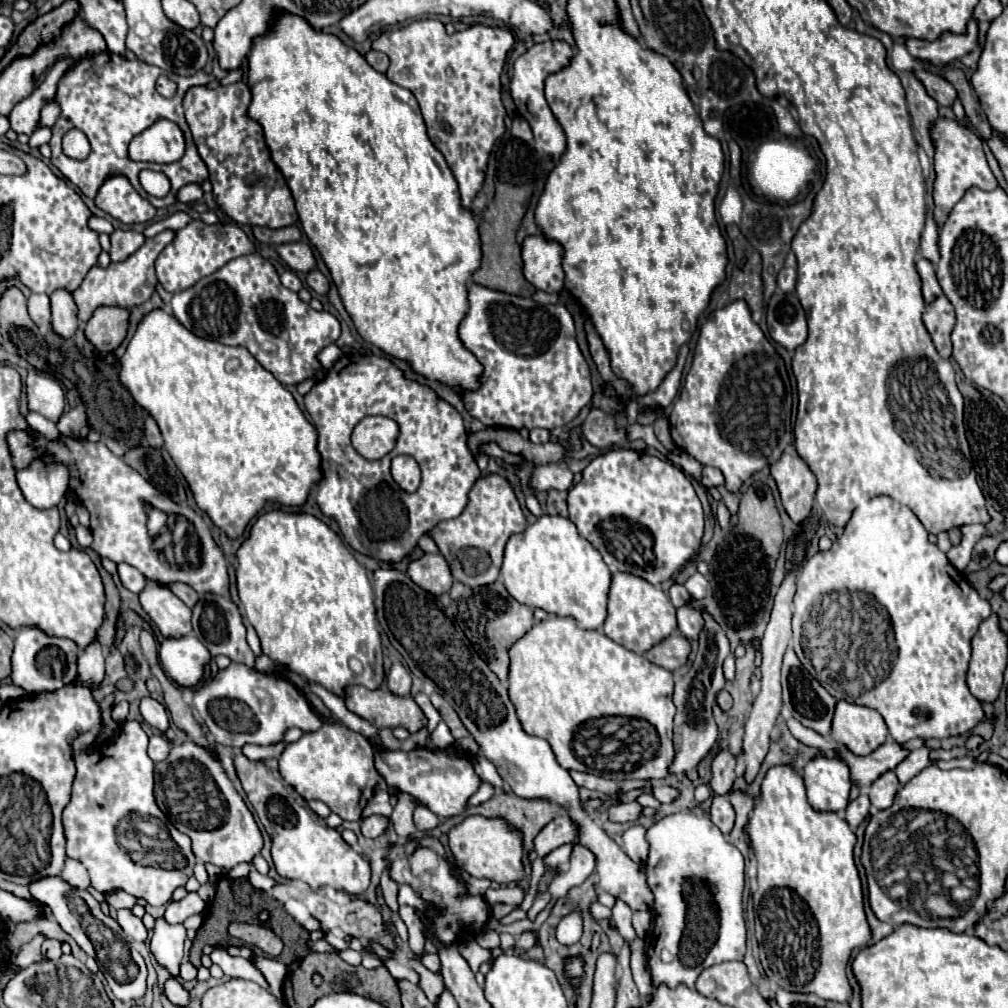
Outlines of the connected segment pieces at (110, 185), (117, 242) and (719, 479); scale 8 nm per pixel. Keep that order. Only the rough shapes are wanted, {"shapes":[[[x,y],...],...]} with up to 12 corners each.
{"shapes":[[[125,176],[107,178],[95,204],[123,224],[147,224],[155,206]],[[135,230],[111,234],[111,262],[127,260],[145,236]],[[703,468],[703,480],[707,488],[725,484],[719,468]]]}

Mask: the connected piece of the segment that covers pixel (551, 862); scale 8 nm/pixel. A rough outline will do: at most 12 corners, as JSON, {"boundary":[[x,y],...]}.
{"boundary":[[579,842],[563,844],[545,858],[547,868],[567,864],[569,856]]}

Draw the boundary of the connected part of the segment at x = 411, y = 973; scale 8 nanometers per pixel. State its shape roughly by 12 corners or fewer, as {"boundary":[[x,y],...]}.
{"boundary":[[383,960],[395,980],[419,984],[419,974],[413,968],[401,966],[395,960]]}

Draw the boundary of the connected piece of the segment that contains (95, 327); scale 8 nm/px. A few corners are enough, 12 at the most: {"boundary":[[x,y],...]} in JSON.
{"boundary":[[101,306],[85,324],[91,344],[115,352],[127,336],[129,310]]}

